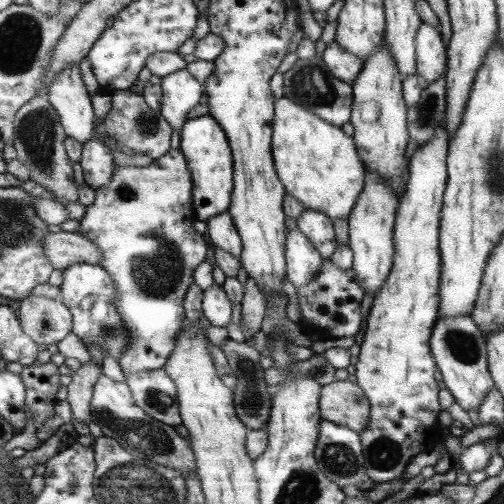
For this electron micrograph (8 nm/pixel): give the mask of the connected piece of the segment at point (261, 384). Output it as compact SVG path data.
M228 339L221 349L226 355L232 368L232 372L237 377L234 389L235 408L239 419L243 421L250 430L260 430L269 421L271 408L273 405L272 388L268 388L264 381L265 370L260 366L260 353L244 343Z

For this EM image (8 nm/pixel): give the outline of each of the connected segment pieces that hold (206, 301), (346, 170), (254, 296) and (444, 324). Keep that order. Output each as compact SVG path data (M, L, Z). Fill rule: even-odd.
M212 285L202 294L204 321L208 325L226 327L231 319L236 318L236 310L223 286Z
M284 96L276 101L274 129L272 152L275 153L276 171L279 172L280 180L283 181L288 194L297 198L304 209L322 212L330 217L332 222L349 219L356 208L356 200L364 190L364 174L367 172L366 165L359 156L358 146L354 146L354 140L349 135L346 136L340 127L322 120L310 109Z
M248 277L243 287L244 296L239 306L239 318L244 318L244 328L250 334L256 334L262 328L262 320L266 314L266 298L256 282Z
M470 315L438 318L435 330L432 331L431 352L436 364L440 366L444 384L456 403L466 412L471 408L480 408L484 397L495 387L495 379L491 376L487 360L486 336L476 327L475 320Z

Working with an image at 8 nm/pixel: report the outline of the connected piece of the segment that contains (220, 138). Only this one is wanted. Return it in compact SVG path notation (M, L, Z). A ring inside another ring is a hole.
M210 114L187 119L181 129L179 150L184 154L191 178L194 180L192 200L196 217L206 223L213 217L227 212L231 207L232 192L235 188L235 167L230 140L219 121Z

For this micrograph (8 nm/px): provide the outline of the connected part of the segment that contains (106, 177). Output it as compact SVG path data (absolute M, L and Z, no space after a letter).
M93 137L83 145L79 163L85 174L85 183L90 188L96 191L110 184L115 172L115 162L111 149L100 140Z

